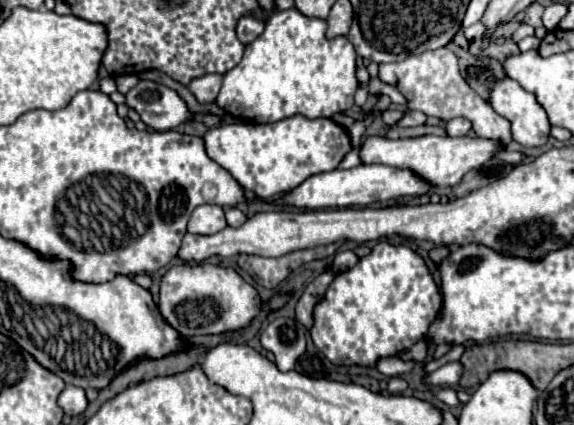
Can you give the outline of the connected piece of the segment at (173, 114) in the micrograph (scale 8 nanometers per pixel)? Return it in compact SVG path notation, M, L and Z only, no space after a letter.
M139 81L125 99L127 107L135 109L141 121L155 131L171 131L185 123L187 113L191 113L173 89L153 81Z

